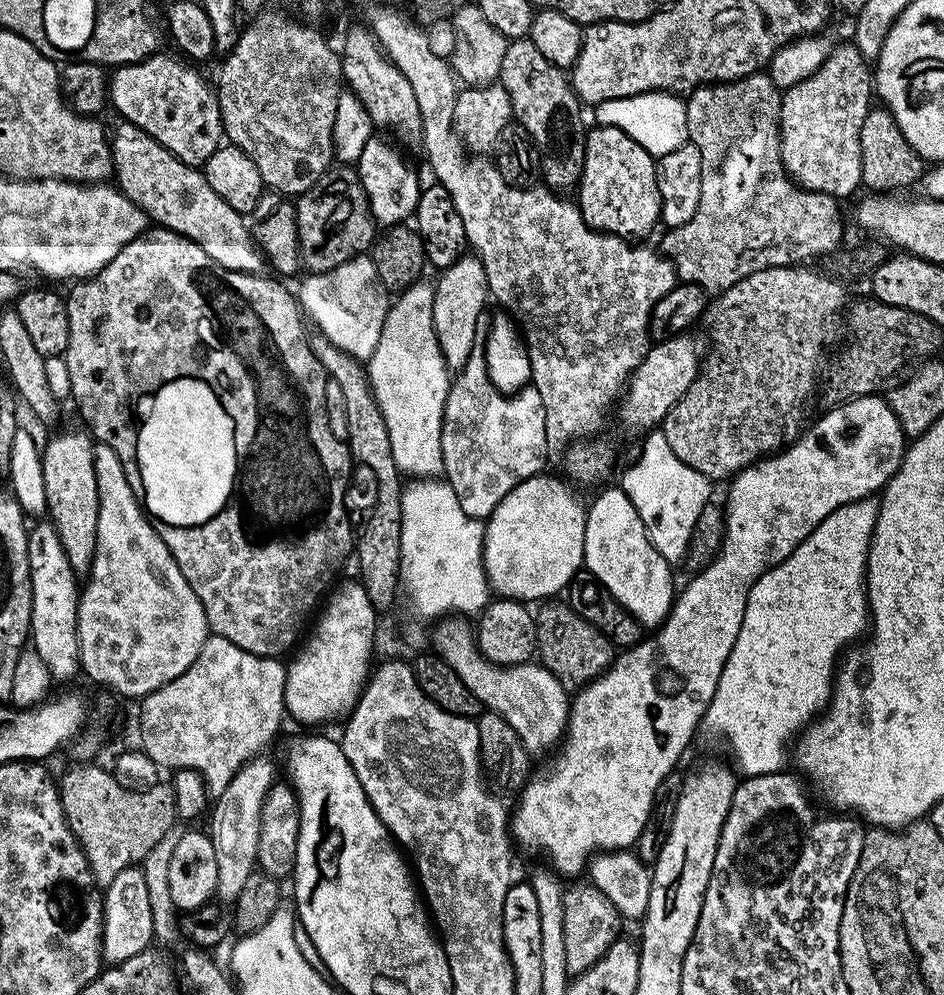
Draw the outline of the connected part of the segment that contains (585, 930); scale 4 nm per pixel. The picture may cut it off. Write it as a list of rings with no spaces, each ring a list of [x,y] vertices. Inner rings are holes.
[[[580,882],[569,883],[562,894],[562,923],[566,929],[566,970],[569,977],[580,976],[590,970],[590,966],[594,966],[594,962],[598,962],[598,958],[602,958],[606,950],[610,950],[610,946],[614,946],[614,942],[622,936],[622,917],[614,902],[610,902],[610,898],[606,898],[606,894],[602,894],[602,890],[591,882],[576,883]]]

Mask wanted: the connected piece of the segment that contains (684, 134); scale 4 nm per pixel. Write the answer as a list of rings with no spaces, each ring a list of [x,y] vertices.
[[[643,92],[621,100],[604,100],[595,105],[594,112],[597,125],[609,124],[622,130],[654,158],[670,154],[670,150],[678,150],[678,146],[689,143],[686,103],[671,92]]]

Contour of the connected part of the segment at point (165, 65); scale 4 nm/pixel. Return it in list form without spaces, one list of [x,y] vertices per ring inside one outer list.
[[[157,54],[137,64],[119,65],[113,72],[116,73],[113,76],[111,73],[106,84],[111,107],[113,104],[124,115],[121,117],[127,123],[138,126],[143,132],[150,134],[154,142],[166,146],[166,150],[170,150],[170,154],[178,157],[183,164],[203,166],[210,158],[210,154],[221,148],[225,134],[216,89],[209,81],[207,84],[194,69],[183,68],[182,65],[175,64],[170,57]]]

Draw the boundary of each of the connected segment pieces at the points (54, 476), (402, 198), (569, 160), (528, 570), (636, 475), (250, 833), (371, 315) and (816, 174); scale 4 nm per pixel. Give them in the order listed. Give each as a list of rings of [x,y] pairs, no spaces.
[[[79,430],[80,432],[60,432],[57,436],[52,436],[48,440],[48,445],[43,445],[40,461],[42,462],[42,483],[46,485],[46,516],[54,526],[54,530],[58,530],[58,538],[62,542],[62,550],[66,550],[66,558],[70,558],[70,566],[77,574],[87,573],[89,566],[94,560],[94,542],[98,542],[98,487],[97,479],[95,478],[94,470],[94,441],[87,431]]]
[[[373,134],[362,148],[355,165],[355,172],[369,198],[369,211],[377,227],[387,230],[407,223],[416,212],[422,181],[417,172],[407,164],[403,156],[390,144]]]
[[[530,38],[522,40],[509,40],[506,46],[506,54],[502,54],[502,70],[498,82],[510,94],[512,114],[515,123],[521,124],[523,131],[532,142],[538,161],[538,176],[543,187],[551,188],[557,194],[568,194],[575,189],[580,182],[582,166],[584,165],[584,138],[586,135],[586,123],[580,117],[582,105],[576,92],[572,89],[572,81],[566,75],[565,69],[554,66],[534,46]]]
[[[539,474],[526,478],[525,481],[518,482],[516,486],[500,502],[493,510],[484,525],[484,573],[488,579],[489,589],[497,597],[507,598],[509,600],[519,600],[521,602],[544,602],[549,598],[556,598],[556,596],[565,591],[568,583],[576,577],[576,573],[584,568],[584,547],[586,546],[586,504],[585,501],[580,501],[578,497],[572,493],[568,486],[567,479],[559,480],[556,476],[546,476],[547,474]]]
[[[652,430],[645,436],[648,437],[640,448],[640,457],[625,470],[624,477],[618,480],[618,487],[624,491],[626,498],[630,498],[630,502],[634,502],[634,510],[638,510],[638,518],[642,518],[658,554],[676,566],[684,559],[694,522],[698,522],[698,514],[702,514],[710,502],[711,496],[708,495],[713,485],[707,476],[686,466],[686,462],[670,450],[670,442],[666,442],[663,431]]]
[[[261,754],[247,760],[238,770],[238,774],[230,778],[230,786],[226,786],[226,790],[222,790],[222,794],[215,797],[210,808],[210,813],[212,812],[210,835],[214,846],[214,858],[218,862],[215,895],[224,902],[234,902],[238,894],[242,894],[242,885],[245,884],[246,878],[250,878],[250,874],[258,868],[256,855],[262,802],[270,786],[277,779],[276,768],[266,756]]]
[[[371,255],[355,256],[334,270],[314,272],[305,277],[300,284],[298,304],[307,319],[312,319],[319,332],[338,350],[344,350],[355,360],[367,362],[378,346],[379,335],[382,334],[382,326],[390,307],[389,293],[374,270]]]
[[[837,43],[832,53],[802,82],[783,89],[780,101],[780,161],[789,176],[801,188],[824,192],[827,196],[843,198],[861,187],[862,174],[862,122],[874,104],[874,72],[869,61],[856,49],[855,43]]]

